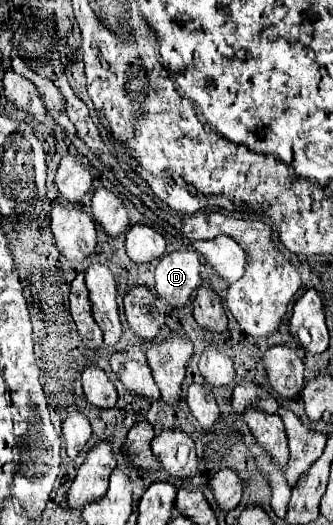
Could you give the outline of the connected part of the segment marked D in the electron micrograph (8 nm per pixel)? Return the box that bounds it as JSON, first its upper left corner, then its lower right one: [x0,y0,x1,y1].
[156,250,200,308]

